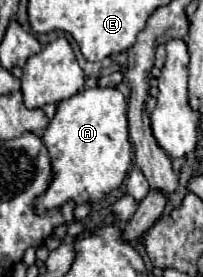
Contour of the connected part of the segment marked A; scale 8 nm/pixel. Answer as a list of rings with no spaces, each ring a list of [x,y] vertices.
[[[84,89],[78,95],[58,103],[56,115],[50,121],[42,141],[48,147],[54,179],[48,191],[34,201],[38,213],[60,207],[66,201],[76,201],[78,205],[92,201],[98,203],[108,191],[116,189],[130,165],[132,165],[132,145],[128,137],[128,117],[126,117],[126,97],[118,89]]]

